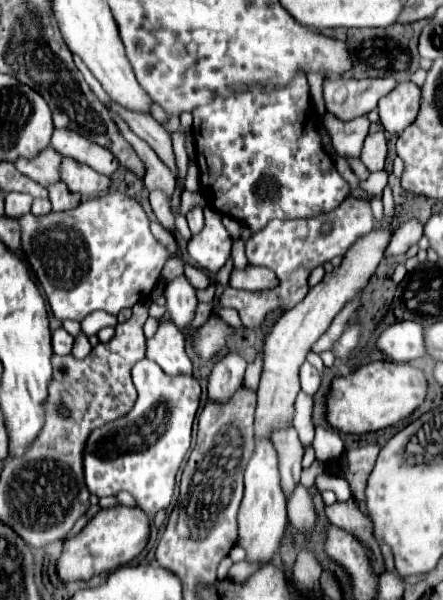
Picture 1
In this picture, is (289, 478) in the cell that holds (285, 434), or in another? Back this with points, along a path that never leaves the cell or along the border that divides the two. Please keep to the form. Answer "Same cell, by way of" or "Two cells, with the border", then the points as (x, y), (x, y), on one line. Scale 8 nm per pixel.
Same cell, by way of (288, 477)

